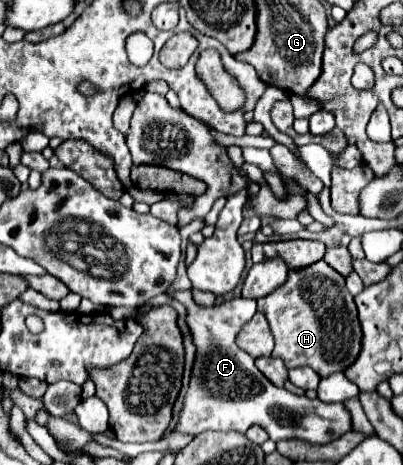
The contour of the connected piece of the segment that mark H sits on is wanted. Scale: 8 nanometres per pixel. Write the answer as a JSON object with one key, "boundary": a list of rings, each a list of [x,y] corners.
{"boundary":[[[326,261],[312,263],[304,269],[292,269],[288,273],[288,281],[282,287],[266,295],[262,301],[258,299],[258,311],[266,315],[276,341],[272,355],[280,357],[288,369],[308,365],[320,377],[328,377],[330,373],[344,371],[358,357],[362,333],[360,333],[354,297],[346,291],[344,277],[338,271],[334,271]]]}

